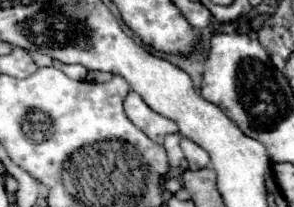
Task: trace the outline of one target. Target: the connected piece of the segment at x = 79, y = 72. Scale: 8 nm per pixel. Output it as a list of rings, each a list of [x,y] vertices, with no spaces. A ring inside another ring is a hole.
[[[54,61],[54,67],[62,69],[70,79],[80,79],[80,81],[84,81],[86,79],[86,73],[88,73],[88,69],[82,67],[82,65],[64,65],[64,63]]]

